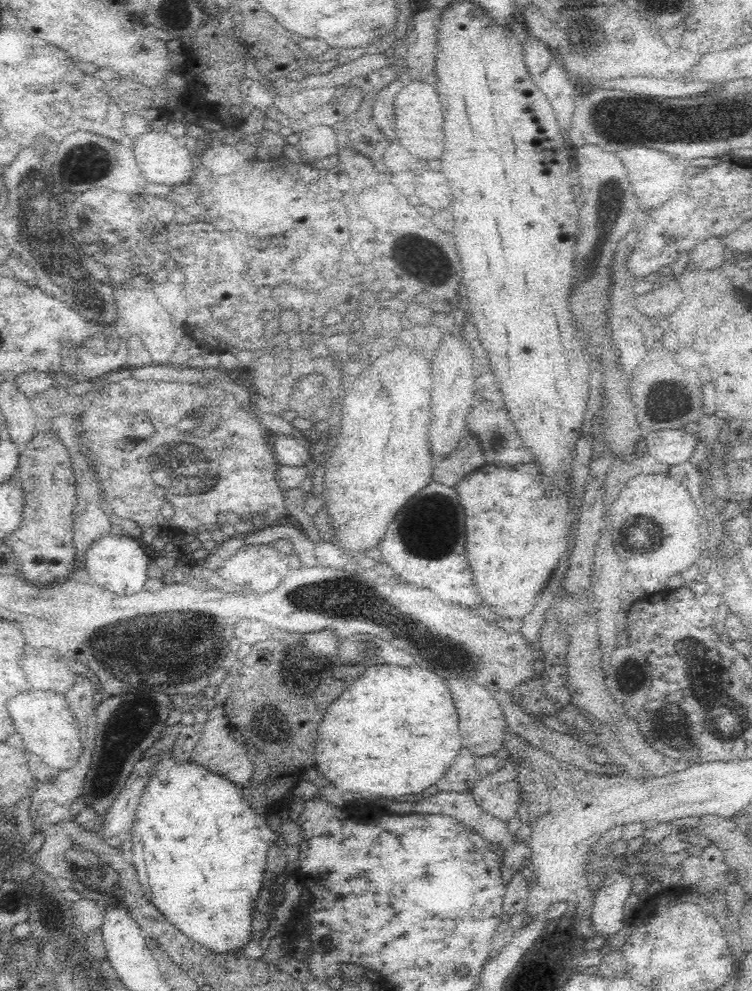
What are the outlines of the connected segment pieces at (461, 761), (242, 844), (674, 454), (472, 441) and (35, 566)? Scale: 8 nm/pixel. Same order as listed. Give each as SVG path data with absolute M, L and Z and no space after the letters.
M464 743L460 754L444 774L444 778L438 782L440 790L438 792L464 792L472 790L475 783L480 780L477 772L476 755L472 754L470 749L466 748Z
M172 749L165 751L165 754L152 769L150 782L146 784L144 788L144 794L140 798L140 804L136 812L136 818L131 830L126 837L132 841L132 853L133 853L133 865L135 866L135 872L140 880L142 890L146 898L152 901L152 904L156 905L156 908L162 912L162 915L171 924L174 924L176 928L180 928L186 936L190 939L200 943L200 945L206 947L214 953L227 953L240 954L243 952L244 944L247 944L250 940L251 933L253 932L252 926L250 926L250 912L254 908L254 900L258 896L258 890L262 886L262 876L264 876L264 870L266 870L266 856L269 856L269 848L279 838L272 825L268 824L267 818L263 812L257 812L253 807L245 800L245 793L243 788L237 788L236 784L233 784L229 778L221 776L210 769L206 769L204 765L196 764L190 759L184 762L176 762Z
M691 428L647 431L646 440L648 452L656 460L671 467L686 462L686 459L690 460L699 445L700 438L699 431Z
M468 433L459 442L458 448L434 463L431 479L455 487L463 476L480 469L484 464L485 458L478 437Z
M38 432L21 451L15 472L24 492L22 522L13 533L4 538L4 545L11 548L11 552L17 558L20 575L35 586L50 586L50 584L58 583L66 578L73 578L72 566L78 558L78 551L74 547L74 523L72 523L73 510L77 501L75 497L77 484L74 480L70 453L53 433Z

